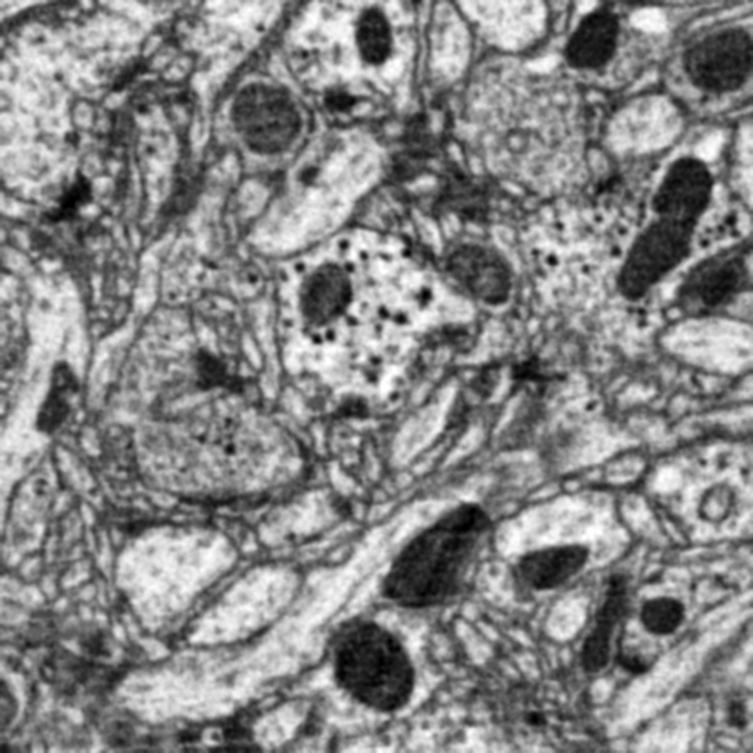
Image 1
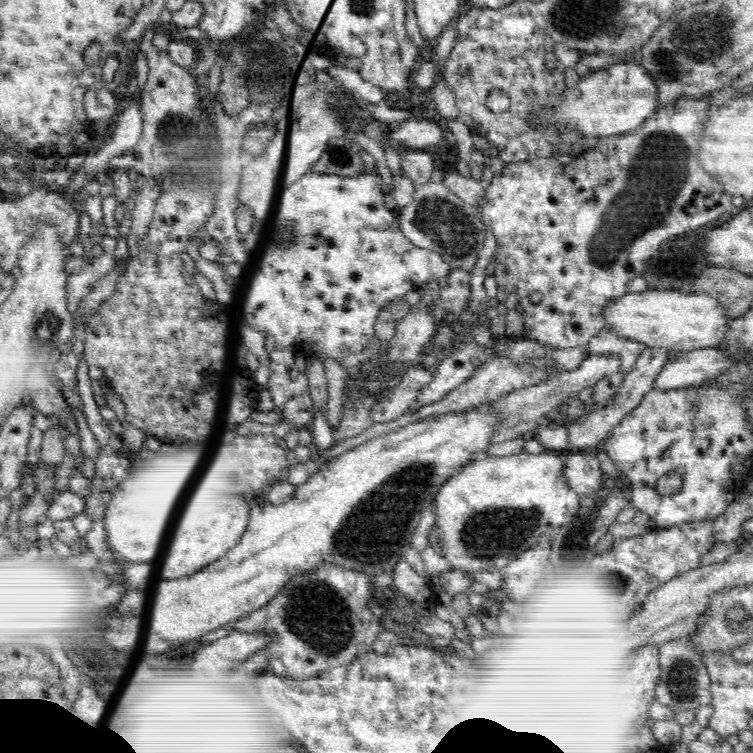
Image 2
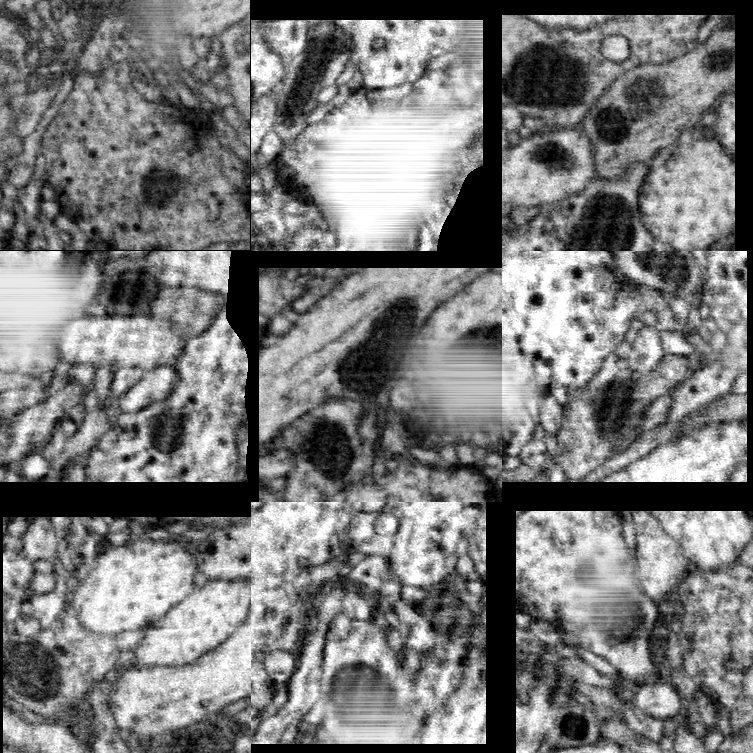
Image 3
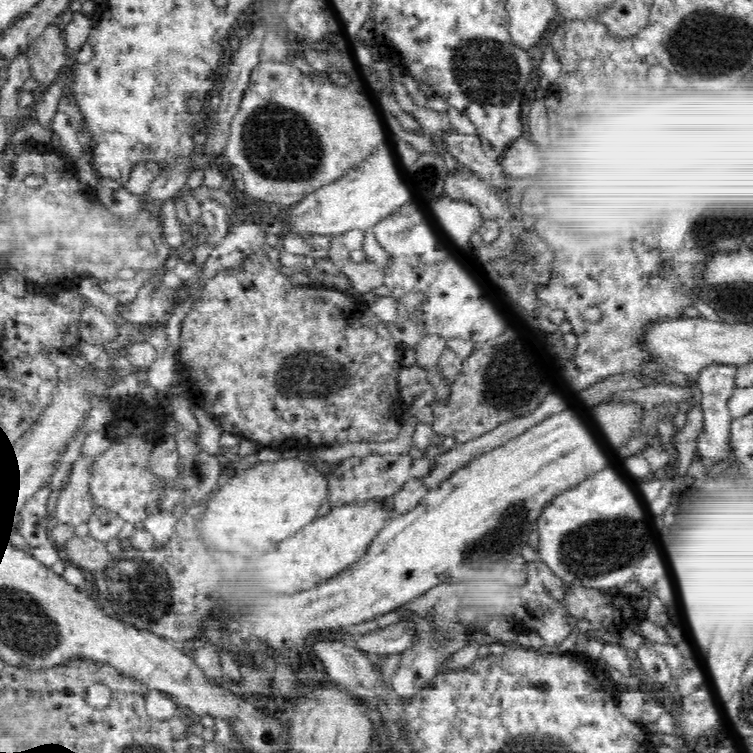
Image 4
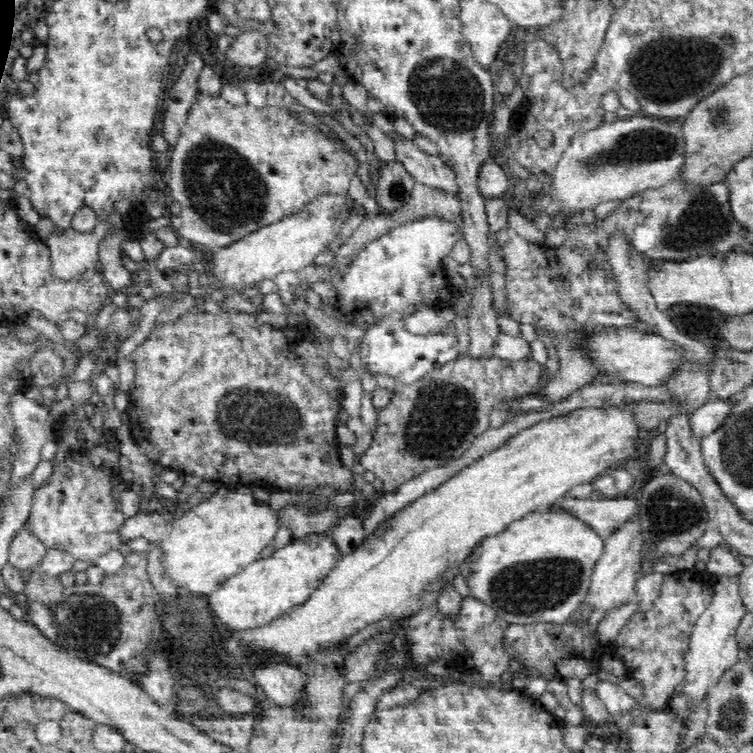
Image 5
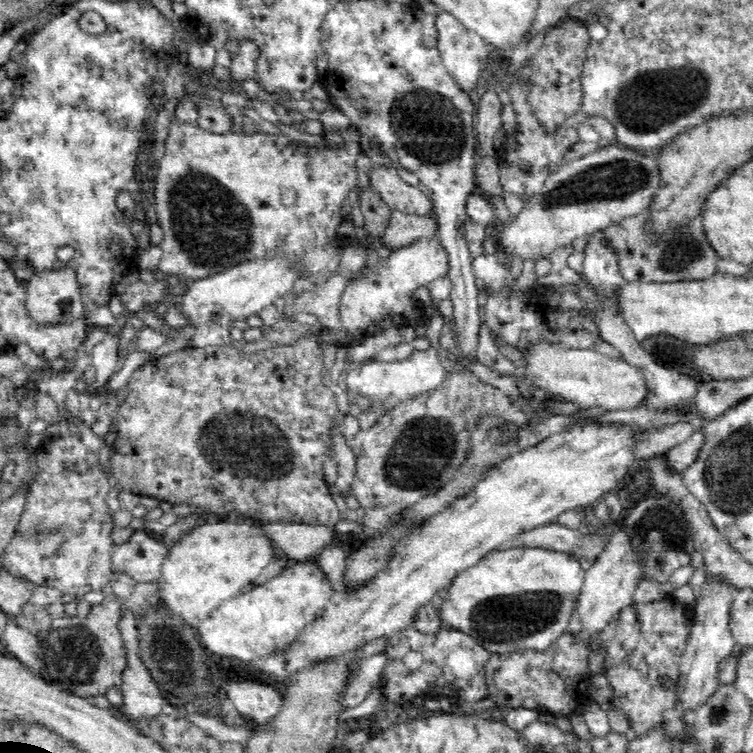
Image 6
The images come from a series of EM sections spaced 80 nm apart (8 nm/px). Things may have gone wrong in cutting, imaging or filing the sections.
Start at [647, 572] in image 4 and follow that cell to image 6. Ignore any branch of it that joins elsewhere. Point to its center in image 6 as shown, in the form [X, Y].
[611, 581]

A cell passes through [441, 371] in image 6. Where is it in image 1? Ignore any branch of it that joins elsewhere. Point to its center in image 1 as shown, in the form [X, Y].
[355, 310]

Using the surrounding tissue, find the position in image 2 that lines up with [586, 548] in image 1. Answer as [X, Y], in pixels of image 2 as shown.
[539, 511]

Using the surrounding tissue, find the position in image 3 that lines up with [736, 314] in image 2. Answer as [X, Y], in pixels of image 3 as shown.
[201, 332]

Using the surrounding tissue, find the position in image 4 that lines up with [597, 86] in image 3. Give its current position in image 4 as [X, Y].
[752, 49]

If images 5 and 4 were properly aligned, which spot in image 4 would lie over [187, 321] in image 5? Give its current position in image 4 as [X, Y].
[248, 284]

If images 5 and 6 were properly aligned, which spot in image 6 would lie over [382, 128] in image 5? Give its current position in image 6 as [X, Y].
[364, 158]

